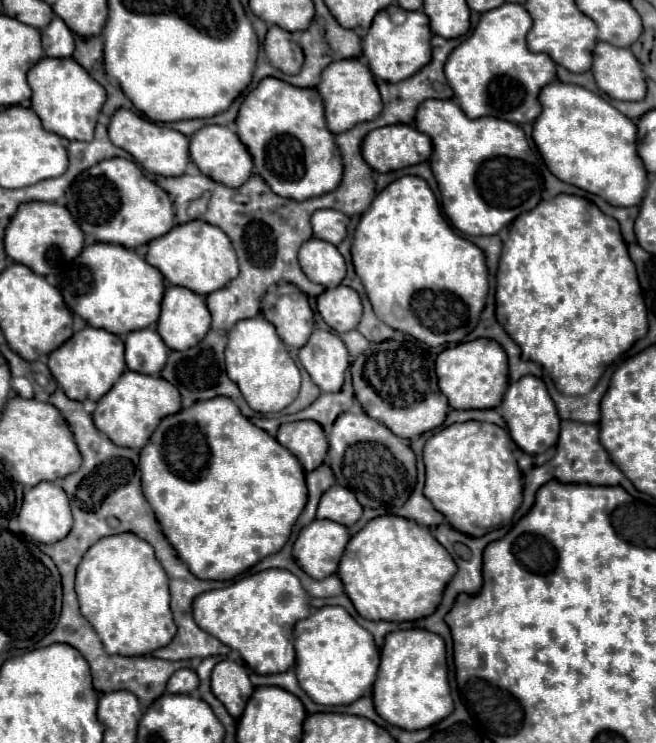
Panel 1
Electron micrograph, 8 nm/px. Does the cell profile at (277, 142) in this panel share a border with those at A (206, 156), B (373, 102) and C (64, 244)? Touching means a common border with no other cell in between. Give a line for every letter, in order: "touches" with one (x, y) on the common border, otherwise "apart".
A: touches (246, 148)
B: touches (324, 113)
C: apart

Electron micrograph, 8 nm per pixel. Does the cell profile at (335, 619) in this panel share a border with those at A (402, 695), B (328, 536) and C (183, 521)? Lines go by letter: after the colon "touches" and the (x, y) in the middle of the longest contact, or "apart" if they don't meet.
A: touches (377, 670)
B: apart
C: apart

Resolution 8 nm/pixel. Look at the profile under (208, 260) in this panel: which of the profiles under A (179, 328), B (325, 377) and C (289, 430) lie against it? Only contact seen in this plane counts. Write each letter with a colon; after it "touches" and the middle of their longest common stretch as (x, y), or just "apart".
A: touches (186, 288)
B: apart
C: apart

